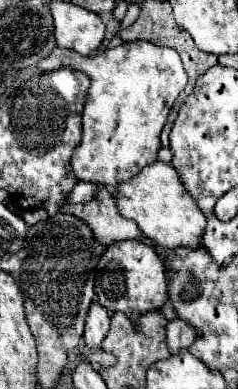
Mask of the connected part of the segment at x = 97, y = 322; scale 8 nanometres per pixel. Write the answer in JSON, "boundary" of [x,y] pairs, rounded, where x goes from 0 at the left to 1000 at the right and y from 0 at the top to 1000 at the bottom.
{"boundary":[[[395,774],[387,789],[370,794],[361,835],[353,835],[353,877],[361,877],[361,887],[387,892],[387,897],[412,897],[420,882],[437,877],[445,856],[454,856],[454,835],[462,835],[454,794],[437,794],[412,774]]]}

